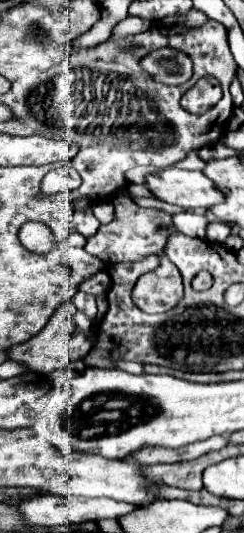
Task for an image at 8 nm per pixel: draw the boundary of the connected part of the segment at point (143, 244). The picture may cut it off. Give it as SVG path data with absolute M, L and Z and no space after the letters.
M114 197L114 219L108 225L100 225L94 237L90 237L84 249L102 259L104 263L142 261L148 255L162 255L168 239L178 233L172 223L172 215L162 209L142 209L130 201L130 197Z

